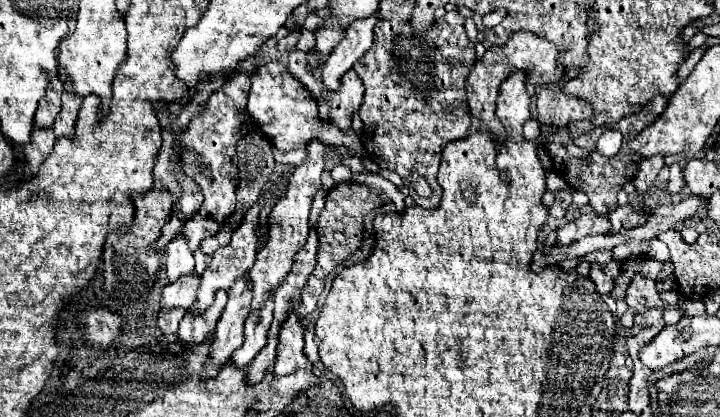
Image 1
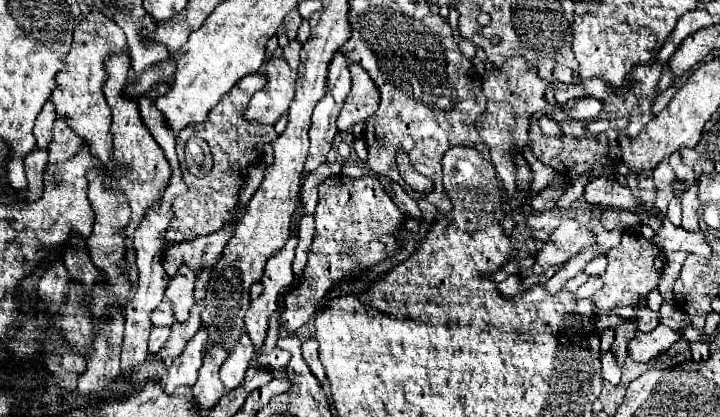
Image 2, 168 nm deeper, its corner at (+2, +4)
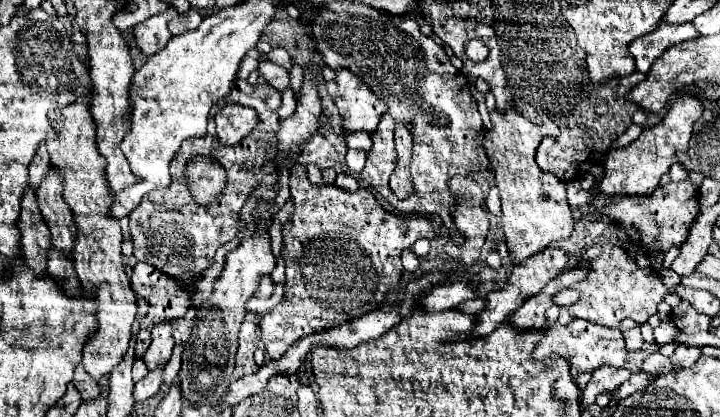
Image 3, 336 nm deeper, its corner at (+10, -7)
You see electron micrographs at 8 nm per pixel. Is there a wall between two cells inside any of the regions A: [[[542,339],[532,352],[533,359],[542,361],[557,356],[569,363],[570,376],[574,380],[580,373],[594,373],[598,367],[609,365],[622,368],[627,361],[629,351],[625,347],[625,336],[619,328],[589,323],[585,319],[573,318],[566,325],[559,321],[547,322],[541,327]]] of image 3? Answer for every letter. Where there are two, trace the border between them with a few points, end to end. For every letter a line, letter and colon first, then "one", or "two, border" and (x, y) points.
A: one

